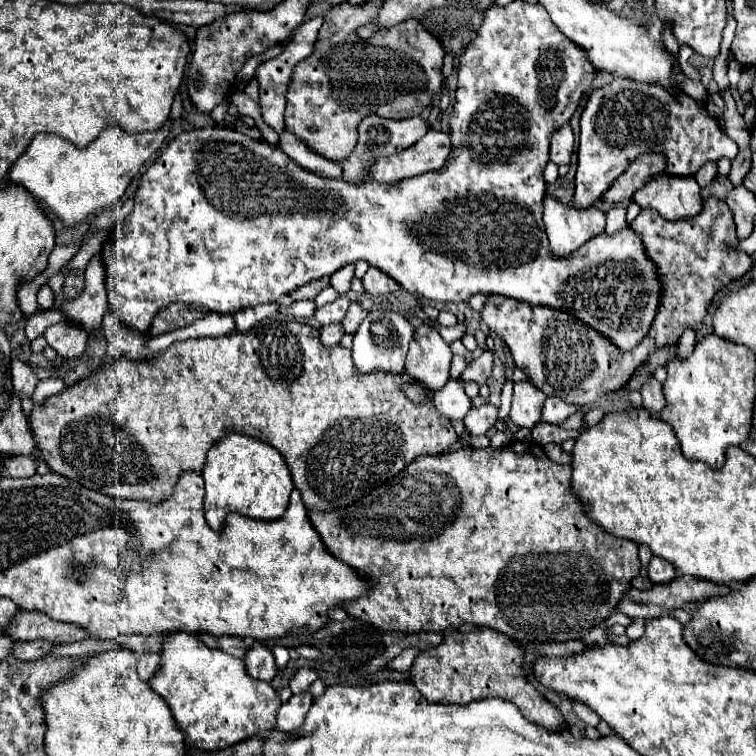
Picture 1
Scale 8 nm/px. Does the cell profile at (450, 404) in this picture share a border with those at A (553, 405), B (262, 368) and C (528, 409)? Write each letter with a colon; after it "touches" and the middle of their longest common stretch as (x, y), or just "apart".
A: apart
B: touches (439, 412)
C: apart

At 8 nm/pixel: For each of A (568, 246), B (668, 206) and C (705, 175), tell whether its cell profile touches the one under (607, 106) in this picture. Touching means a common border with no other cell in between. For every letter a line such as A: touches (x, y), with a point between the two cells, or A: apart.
A: touches (579, 207)
B: touches (678, 175)
C: touches (703, 165)

